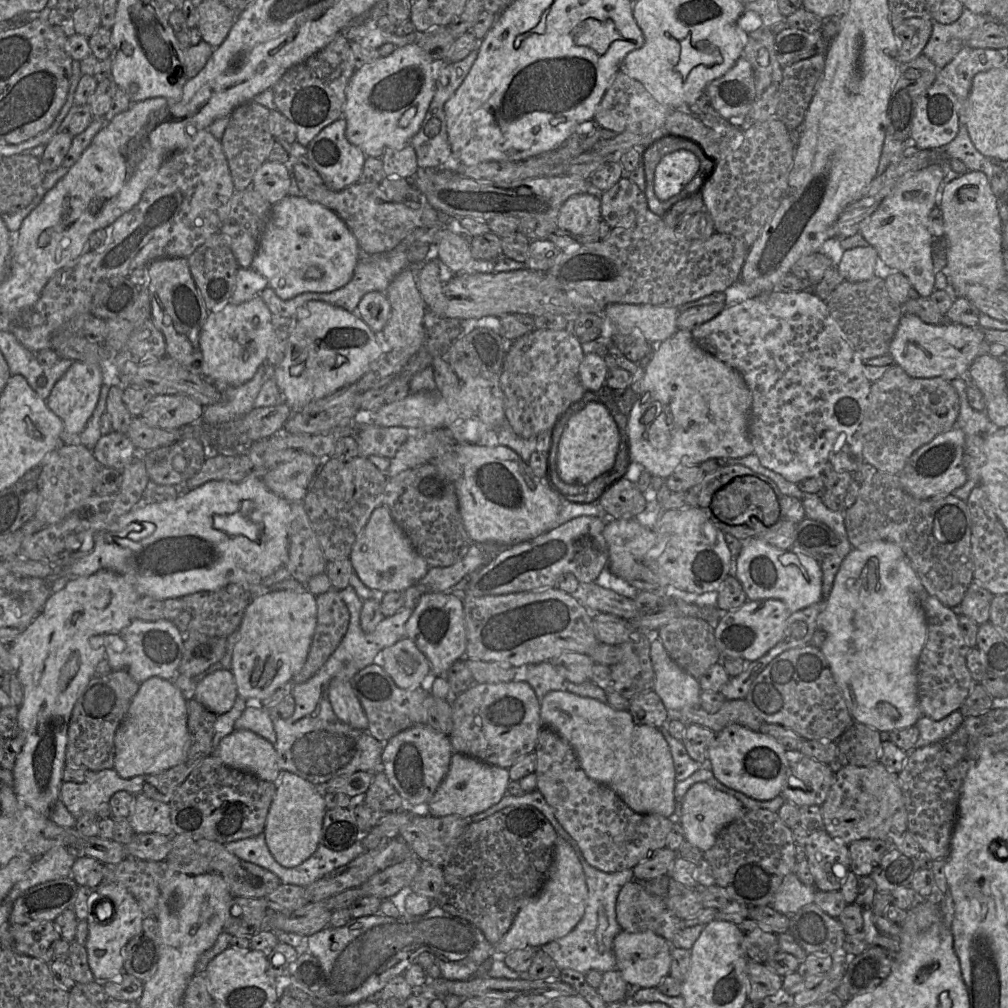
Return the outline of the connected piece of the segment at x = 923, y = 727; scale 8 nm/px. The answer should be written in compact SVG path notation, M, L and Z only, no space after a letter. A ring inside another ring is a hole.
M954 711L939 721L932 720L927 716L921 716L915 724L919 731L919 737L914 749L944 742L958 729L963 720L964 717L959 711Z

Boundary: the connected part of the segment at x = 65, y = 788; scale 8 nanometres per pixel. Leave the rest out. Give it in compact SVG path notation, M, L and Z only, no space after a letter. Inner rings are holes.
M113 769L89 771L82 783L63 782L60 788L59 799L64 803L68 811L77 820L86 812L97 812L102 803L108 803L111 797L118 791L126 791L132 795L142 792L147 775L138 775L130 779L124 779Z

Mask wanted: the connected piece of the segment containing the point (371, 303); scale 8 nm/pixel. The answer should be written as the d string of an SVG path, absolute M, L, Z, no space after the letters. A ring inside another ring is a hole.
M373 291L366 293L358 304L358 316L374 333L381 332L391 312L391 306L385 293Z

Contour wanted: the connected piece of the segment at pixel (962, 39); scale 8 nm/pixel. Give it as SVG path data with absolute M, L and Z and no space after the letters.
M966 8L952 24L933 21L932 35L923 54L940 70L966 46L968 39L977 29L994 21L997 20L989 15L976 14Z

